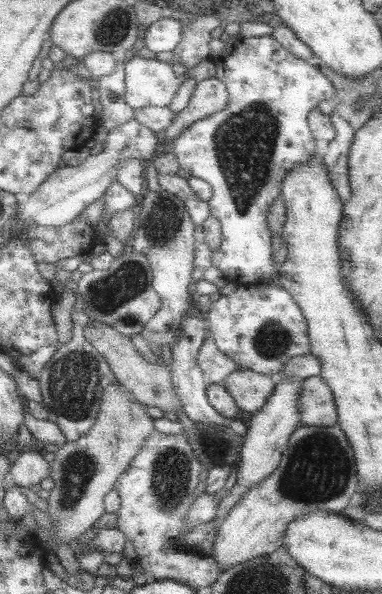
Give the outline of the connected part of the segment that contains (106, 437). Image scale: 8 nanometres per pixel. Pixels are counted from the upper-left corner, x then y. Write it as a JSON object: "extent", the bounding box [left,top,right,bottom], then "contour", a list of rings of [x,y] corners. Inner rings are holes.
{"extent":[47,382,155,578],"contour":[[[115,382],[103,394],[101,414],[95,426],[75,442],[63,446],[57,454],[57,460],[51,464],[51,478],[55,480],[55,488],[47,500],[47,514],[53,518],[55,528],[59,530],[59,546],[55,548],[55,556],[61,560],[61,566],[73,574],[75,578],[83,572],[79,566],[77,554],[73,554],[73,542],[79,536],[85,536],[87,530],[105,516],[105,498],[119,484],[127,466],[133,464],[135,456],[145,446],[145,440],[155,432],[153,418],[145,412],[145,404],[135,400],[131,390]]]}

